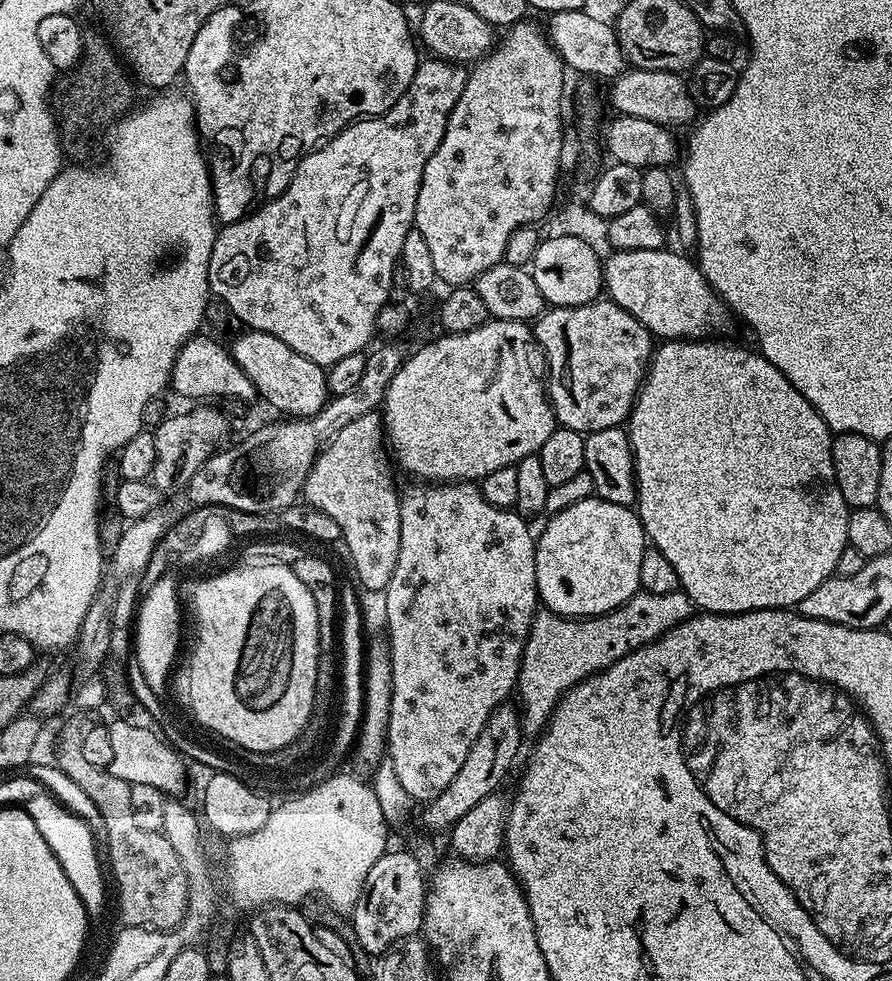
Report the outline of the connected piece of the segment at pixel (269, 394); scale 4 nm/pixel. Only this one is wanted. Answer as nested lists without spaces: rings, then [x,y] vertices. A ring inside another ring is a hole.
[[[242,331],[240,337],[230,344],[230,351],[234,362],[246,370],[246,378],[254,382],[257,397],[265,400],[272,408],[284,412],[288,418],[311,418],[323,410],[323,406],[330,399],[328,378],[321,365],[310,362],[310,358],[302,358],[298,350],[290,350],[286,342],[274,338],[274,334]]]

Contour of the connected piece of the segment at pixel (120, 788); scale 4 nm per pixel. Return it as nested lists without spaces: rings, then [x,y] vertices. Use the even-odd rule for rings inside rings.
[[[68,720],[65,722],[64,729],[61,730],[60,737],[56,740],[56,758],[54,758],[54,764],[57,768],[60,768],[63,774],[66,774],[67,778],[70,778],[75,785],[80,786],[82,790],[86,792],[87,797],[94,802],[94,805],[98,806],[98,811],[102,816],[102,820],[105,822],[104,840],[106,841],[106,845],[108,844],[108,862],[106,858],[106,864],[108,868],[109,866],[112,867],[112,876],[116,879],[116,900],[120,903],[120,916],[124,919],[123,923],[130,928],[150,928],[158,932],[167,932],[173,928],[179,928],[181,922],[184,920],[185,914],[188,912],[188,875],[186,874],[186,870],[182,866],[182,862],[178,858],[174,846],[170,846],[170,842],[164,837],[163,831],[156,829],[155,832],[152,828],[143,828],[143,826],[136,821],[136,812],[132,809],[133,785],[127,784],[122,778],[115,776],[113,772],[108,771],[107,767],[100,765],[99,768],[99,766],[88,757],[88,752],[84,749],[84,724],[82,721]]]

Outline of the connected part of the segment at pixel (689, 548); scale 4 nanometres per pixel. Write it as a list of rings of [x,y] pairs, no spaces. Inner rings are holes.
[[[697,338],[695,340],[666,340],[653,351],[644,383],[626,421],[628,441],[632,447],[632,461],[636,467],[636,503],[634,511],[644,527],[645,537],[651,547],[666,554],[670,566],[678,573],[680,588],[701,613],[731,616],[733,612],[757,612],[767,608],[795,609],[806,594],[835,573],[838,558],[847,546],[849,506],[838,490],[832,461],[832,438],[828,424],[794,390],[791,382],[759,351],[731,344],[724,338]]]

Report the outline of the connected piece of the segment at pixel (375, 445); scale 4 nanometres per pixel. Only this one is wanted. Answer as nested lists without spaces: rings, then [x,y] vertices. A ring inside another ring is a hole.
[[[372,411],[343,427],[338,433],[338,438],[320,449],[304,480],[303,499],[311,507],[330,514],[330,518],[338,522],[340,540],[348,547],[348,556],[352,559],[353,566],[356,567],[357,578],[360,579],[359,587],[365,593],[366,591],[383,593],[390,578],[394,578],[394,566],[398,566],[398,550],[402,542],[401,493],[396,492],[391,467],[393,468],[393,465],[390,463],[390,452],[386,447],[384,421],[379,411]]]

